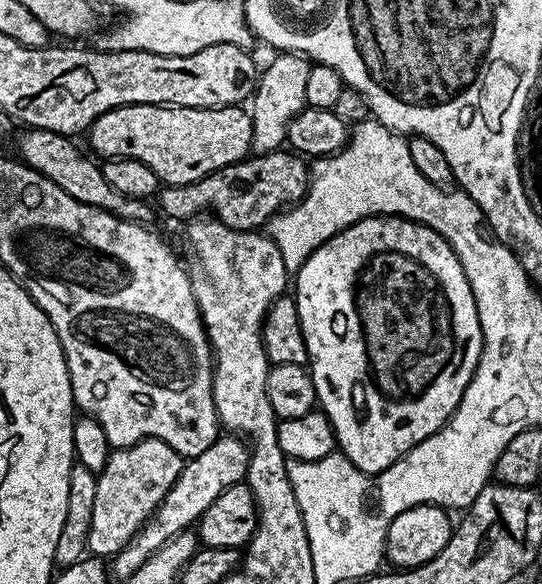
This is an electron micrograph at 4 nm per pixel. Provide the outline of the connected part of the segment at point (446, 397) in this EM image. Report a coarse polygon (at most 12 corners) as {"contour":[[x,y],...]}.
{"contour":[[358,220],[294,273],[338,451],[446,426],[483,335],[441,234]]}

